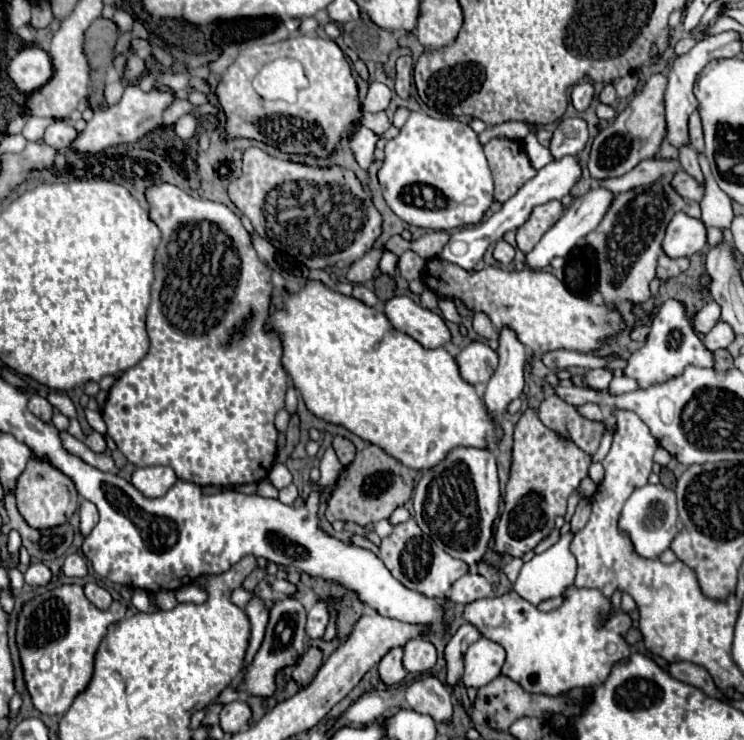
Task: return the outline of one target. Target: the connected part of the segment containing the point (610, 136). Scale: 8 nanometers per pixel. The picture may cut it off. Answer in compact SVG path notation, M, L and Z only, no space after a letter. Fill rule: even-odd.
M652 75L648 77L646 85L632 97L630 105L614 119L614 123L608 125L608 129L602 129L594 143L592 153L588 161L588 169L592 179L604 181L612 177L622 177L624 173L632 171L642 159L654 157L660 149L660 143L666 133L666 121L664 121L664 91L666 91L666 77L664 75Z

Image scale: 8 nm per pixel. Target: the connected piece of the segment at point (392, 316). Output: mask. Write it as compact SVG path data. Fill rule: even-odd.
M406 295L392 297L390 301L386 301L384 309L386 317L396 329L408 333L426 349L444 347L452 341L452 333L446 327L444 319L438 313L420 307Z

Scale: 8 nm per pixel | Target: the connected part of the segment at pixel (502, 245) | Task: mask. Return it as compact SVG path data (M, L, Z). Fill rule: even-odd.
M498 241L496 247L494 247L494 259L500 263L500 265L510 265L512 259L514 259L514 249L506 243L506 241Z

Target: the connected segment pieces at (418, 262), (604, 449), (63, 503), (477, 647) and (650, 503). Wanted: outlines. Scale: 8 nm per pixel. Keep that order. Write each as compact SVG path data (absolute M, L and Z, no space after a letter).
M406 251L400 255L400 261L398 261L398 271L400 275L406 279L406 281L412 281L412 279L418 279L422 275L422 269L424 269L424 259L420 255L416 255L414 251Z
M606 431L606 435L604 435L600 447L598 447L598 451L592 455L592 463L600 463L600 461L606 457L606 453L608 453L608 449L610 449L610 443L612 443L612 437L610 437L610 433Z
M30 459L24 473L16 481L16 505L30 527L48 529L70 521L78 509L78 491L72 479L60 473L54 465L40 459Z
M480 637L464 653L464 675L462 675L464 687L480 689L492 679L496 679L500 675L504 657L506 653L498 643L486 637Z
M644 485L636 489L630 499L626 501L622 515L620 515L620 531L628 535L632 541L634 551L640 557L660 557L662 551L666 551L676 535L676 521L678 521L678 511L676 511L676 495L672 489L666 489L664 485Z

